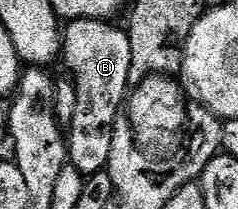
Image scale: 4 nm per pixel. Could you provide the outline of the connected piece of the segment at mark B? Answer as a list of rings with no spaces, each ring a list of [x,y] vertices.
[[[72,19],[65,24],[64,30],[60,35],[60,59],[61,62],[66,62],[66,67],[69,78],[76,85],[76,117],[72,117],[70,126],[68,128],[68,138],[66,141],[66,153],[68,156],[69,166],[75,167],[82,175],[95,175],[98,171],[107,170],[109,165],[109,154],[116,148],[116,141],[114,141],[114,122],[118,119],[118,114],[122,115],[124,111],[124,104],[128,99],[128,92],[131,90],[132,84],[130,82],[130,70],[132,69],[132,45],[130,44],[130,36],[125,30],[122,31],[118,27],[113,27],[113,22],[104,19]]]

